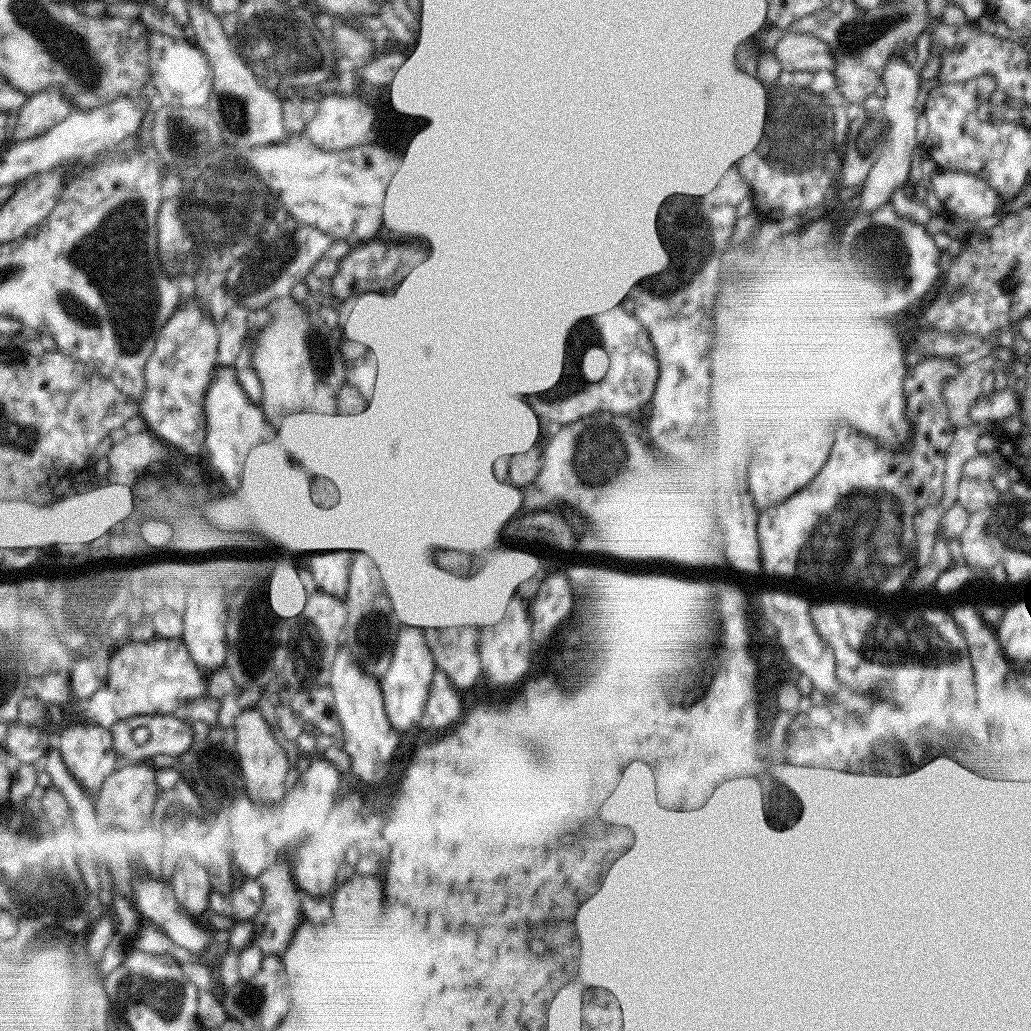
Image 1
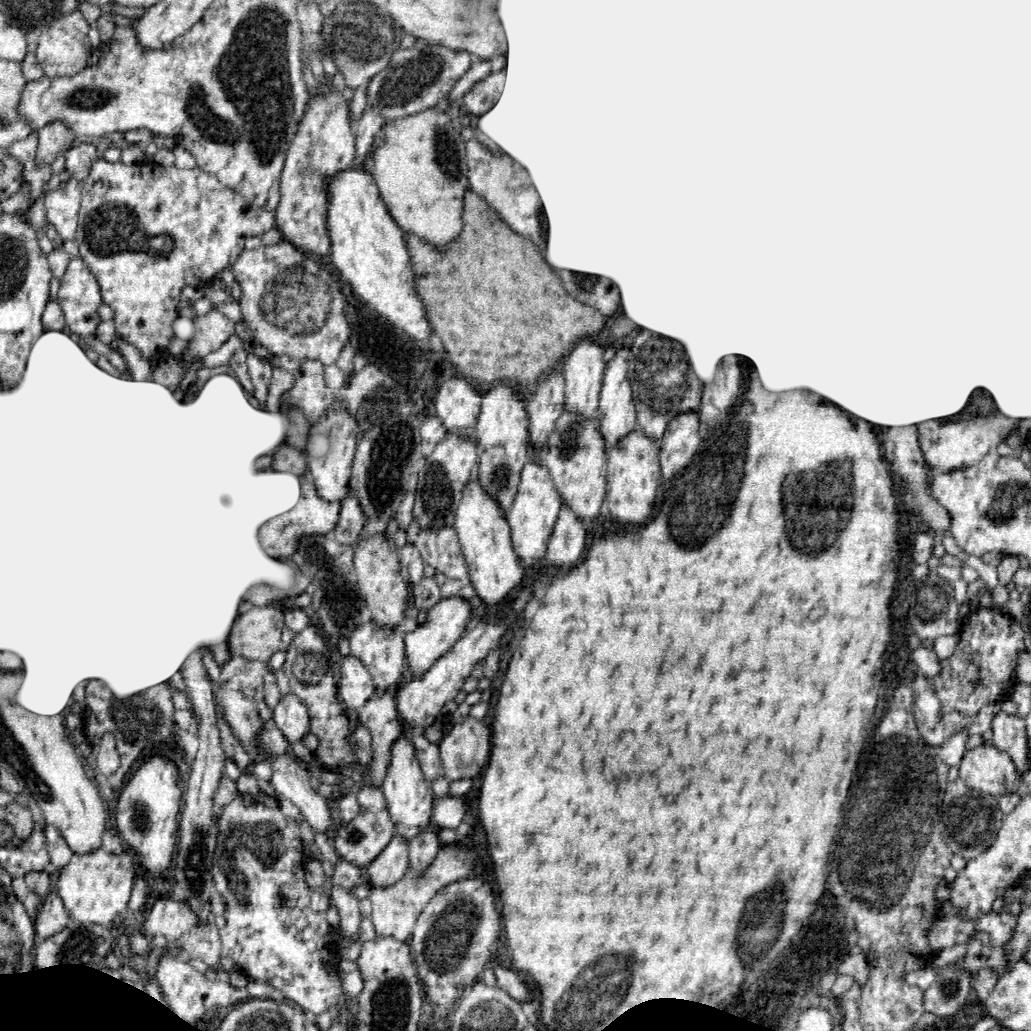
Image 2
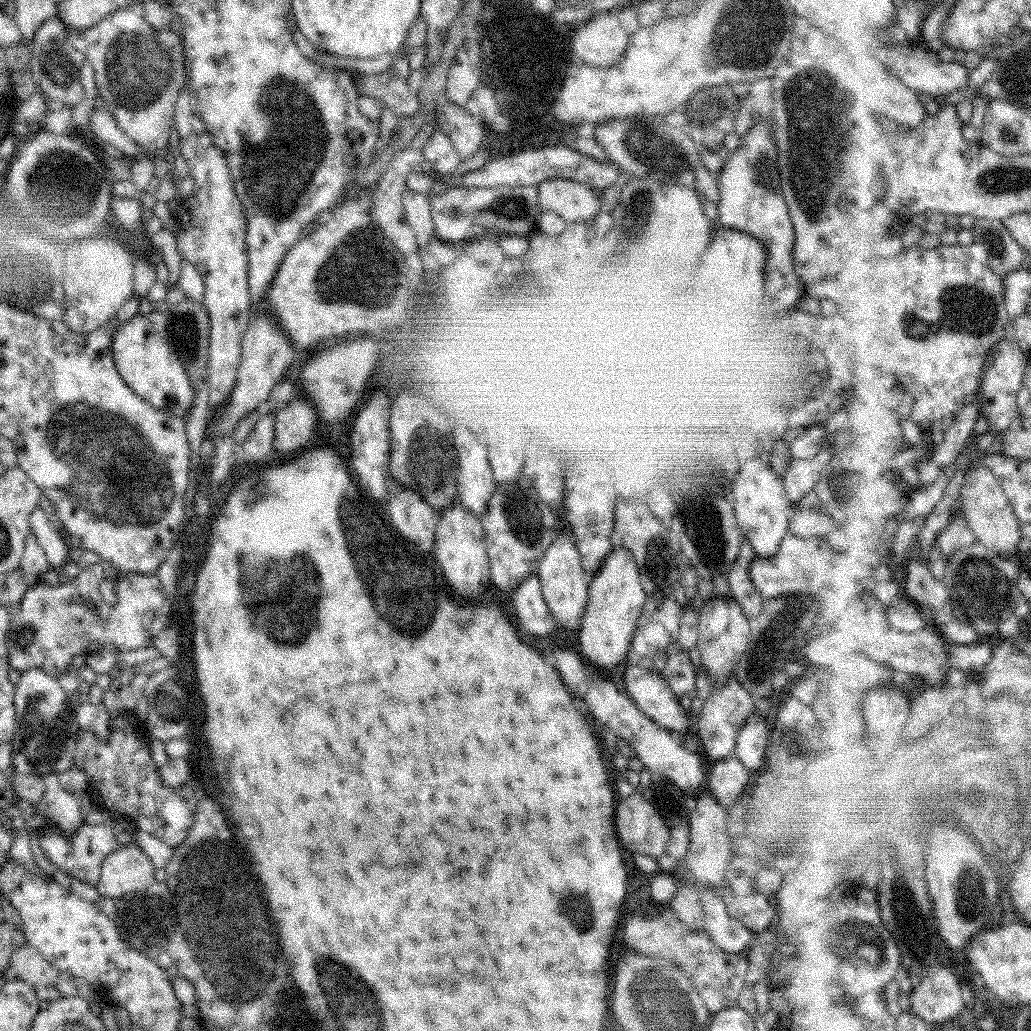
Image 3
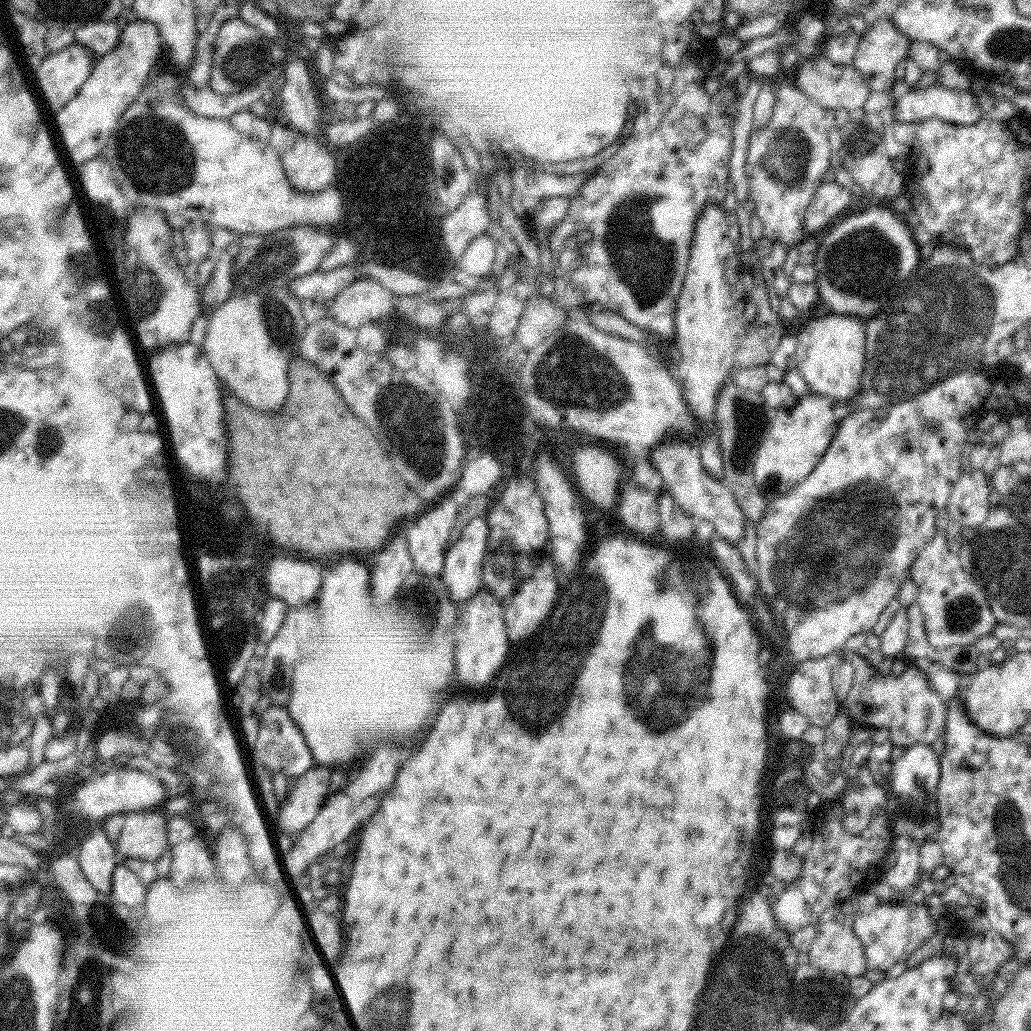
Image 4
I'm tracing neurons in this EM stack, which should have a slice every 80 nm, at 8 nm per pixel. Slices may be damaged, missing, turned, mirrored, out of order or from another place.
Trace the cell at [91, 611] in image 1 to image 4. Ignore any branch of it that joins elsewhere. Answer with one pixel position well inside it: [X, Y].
[131, 620]

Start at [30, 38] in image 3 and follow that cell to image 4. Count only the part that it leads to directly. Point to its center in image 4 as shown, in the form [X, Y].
[880, 50]

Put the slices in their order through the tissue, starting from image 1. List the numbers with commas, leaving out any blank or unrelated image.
1, 2, 3, 4

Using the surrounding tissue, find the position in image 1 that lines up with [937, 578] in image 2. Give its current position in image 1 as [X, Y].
[812, 724]

